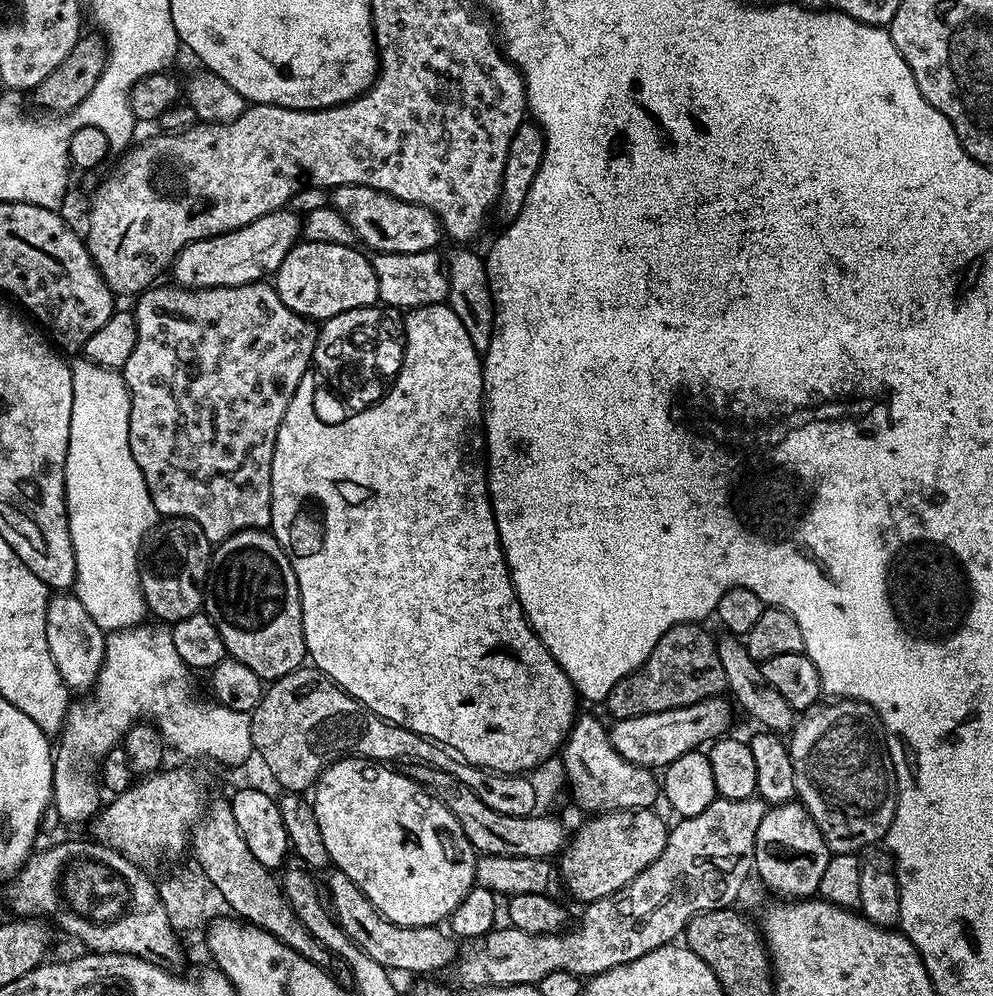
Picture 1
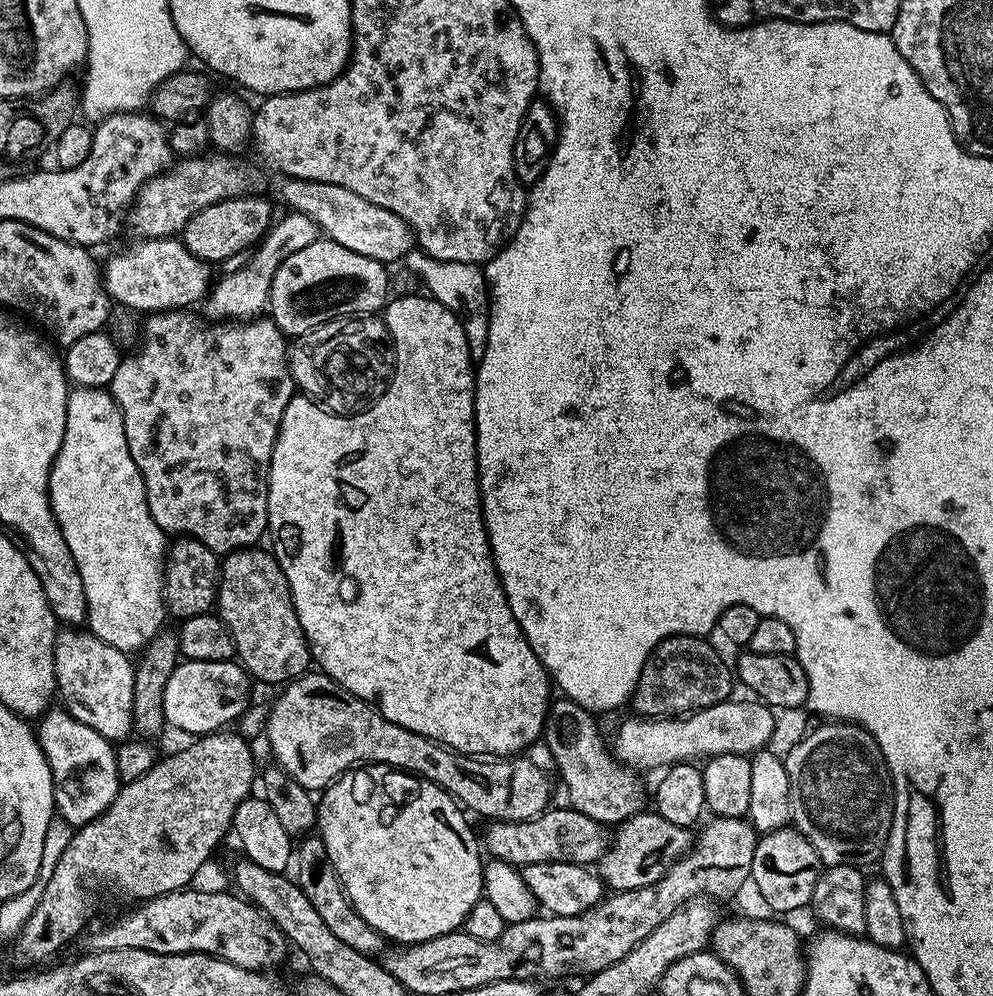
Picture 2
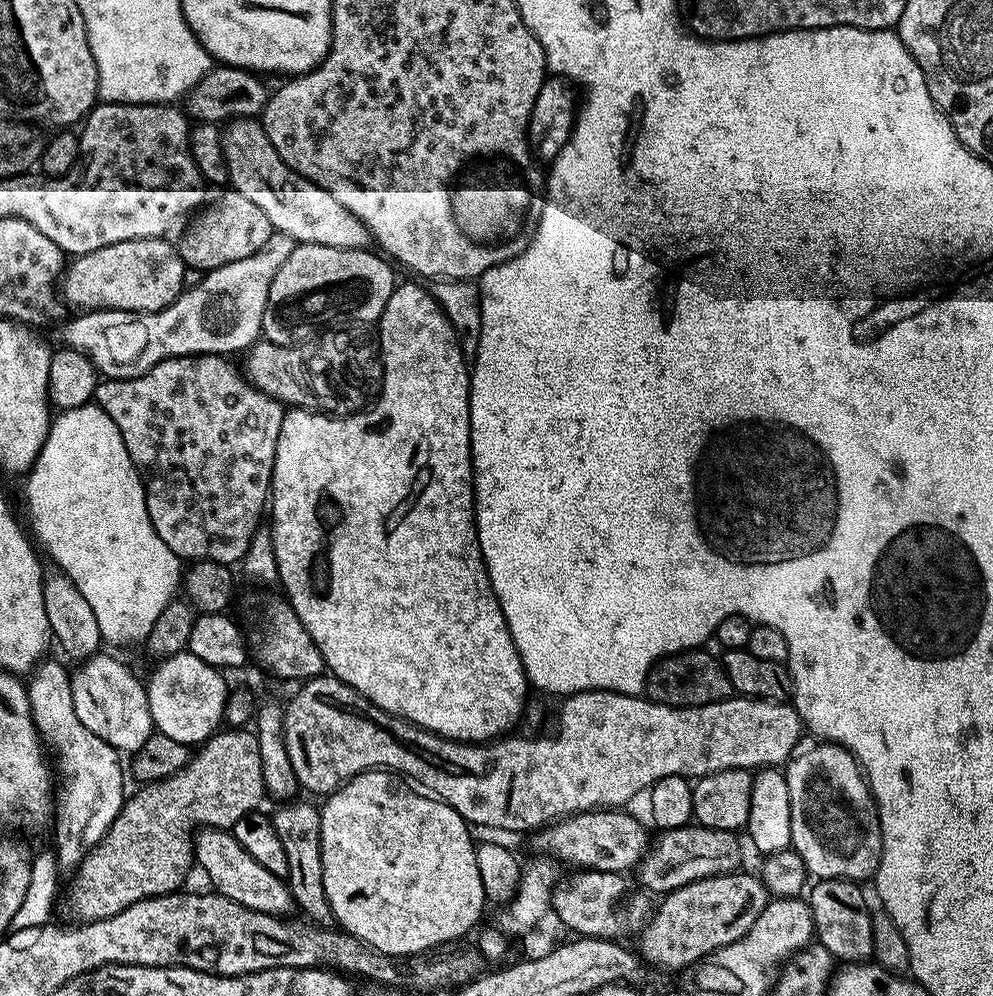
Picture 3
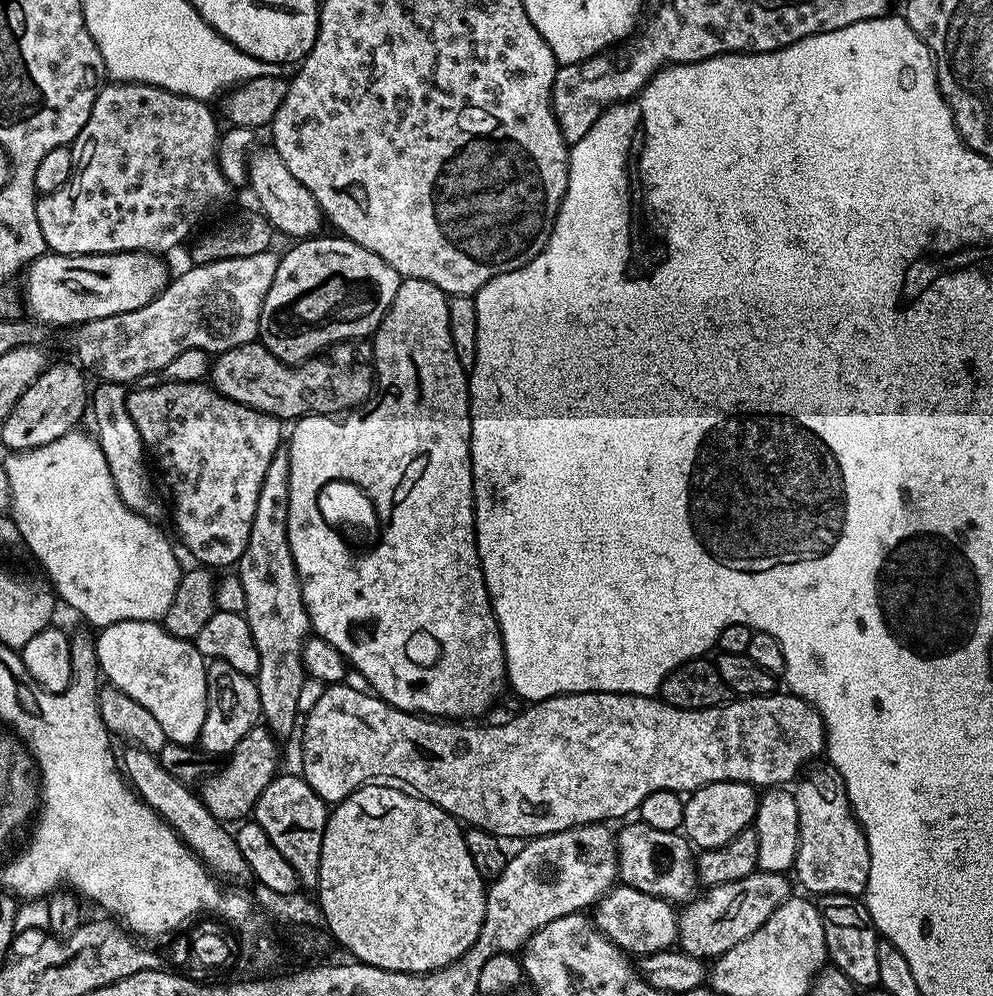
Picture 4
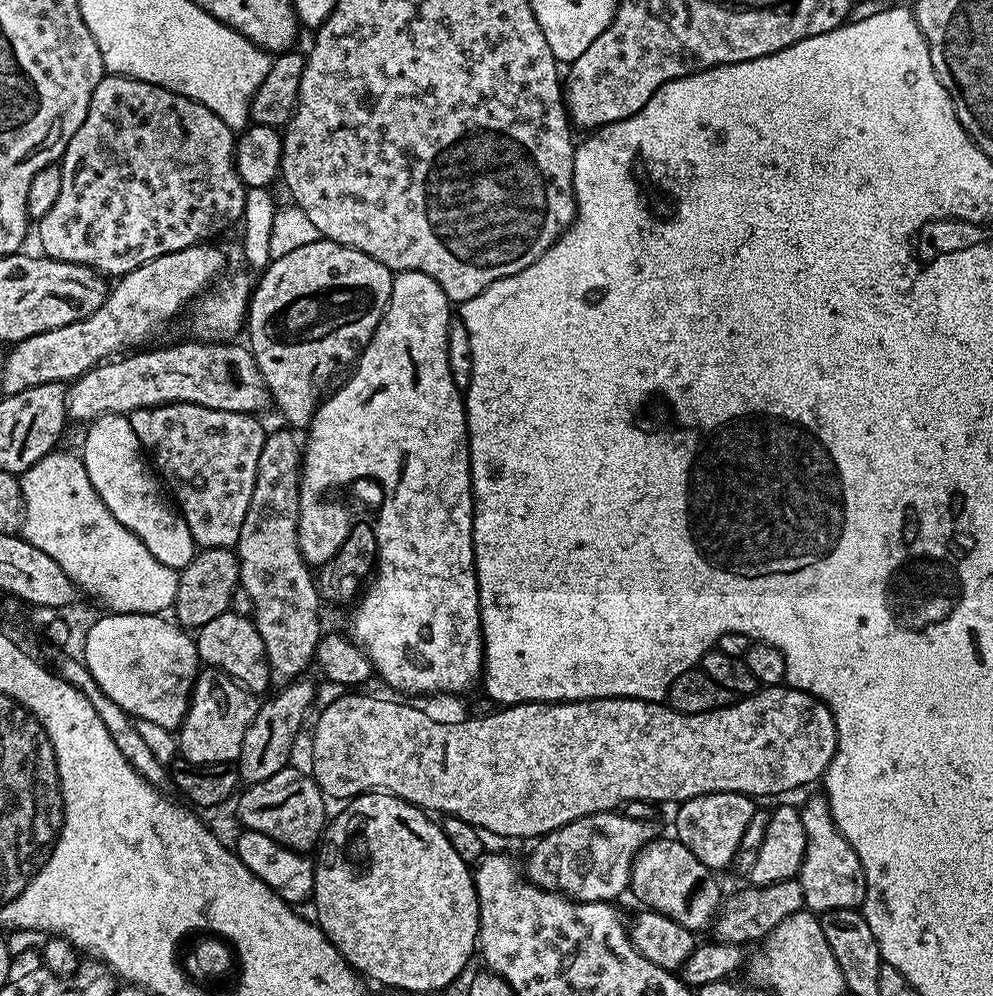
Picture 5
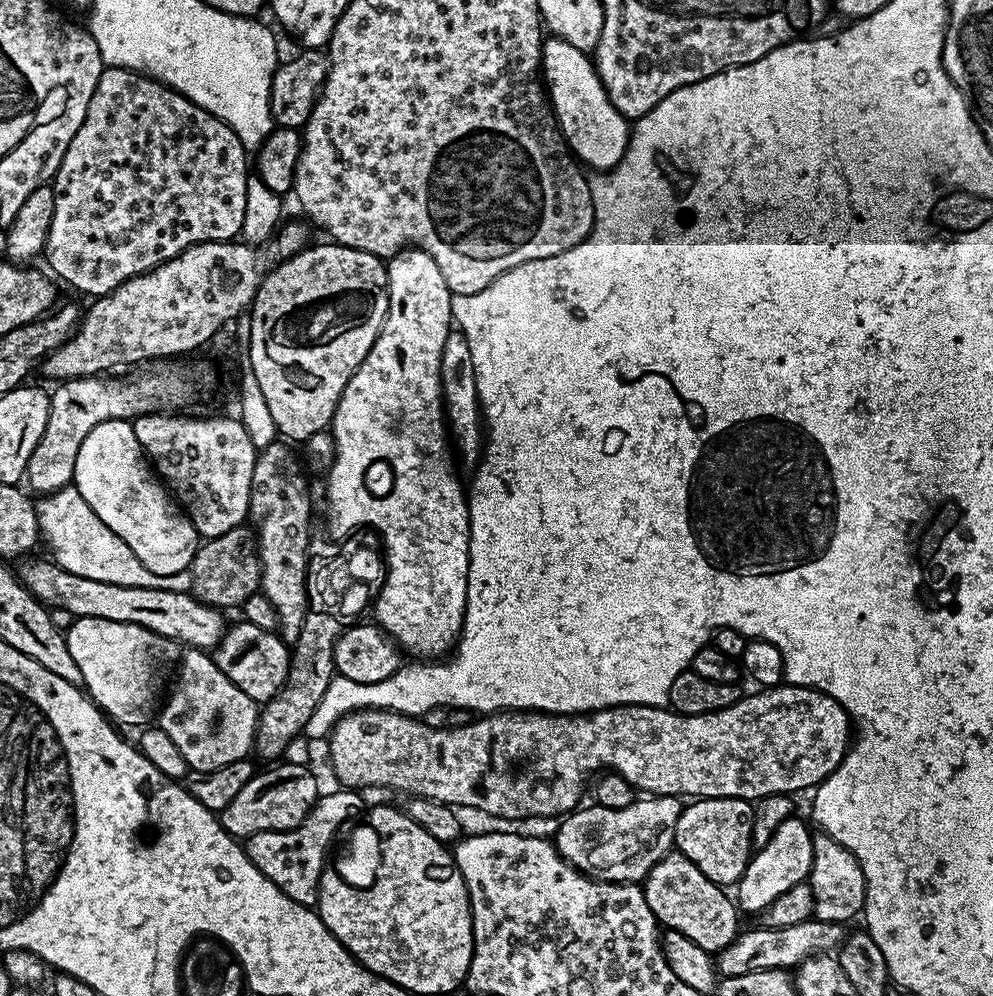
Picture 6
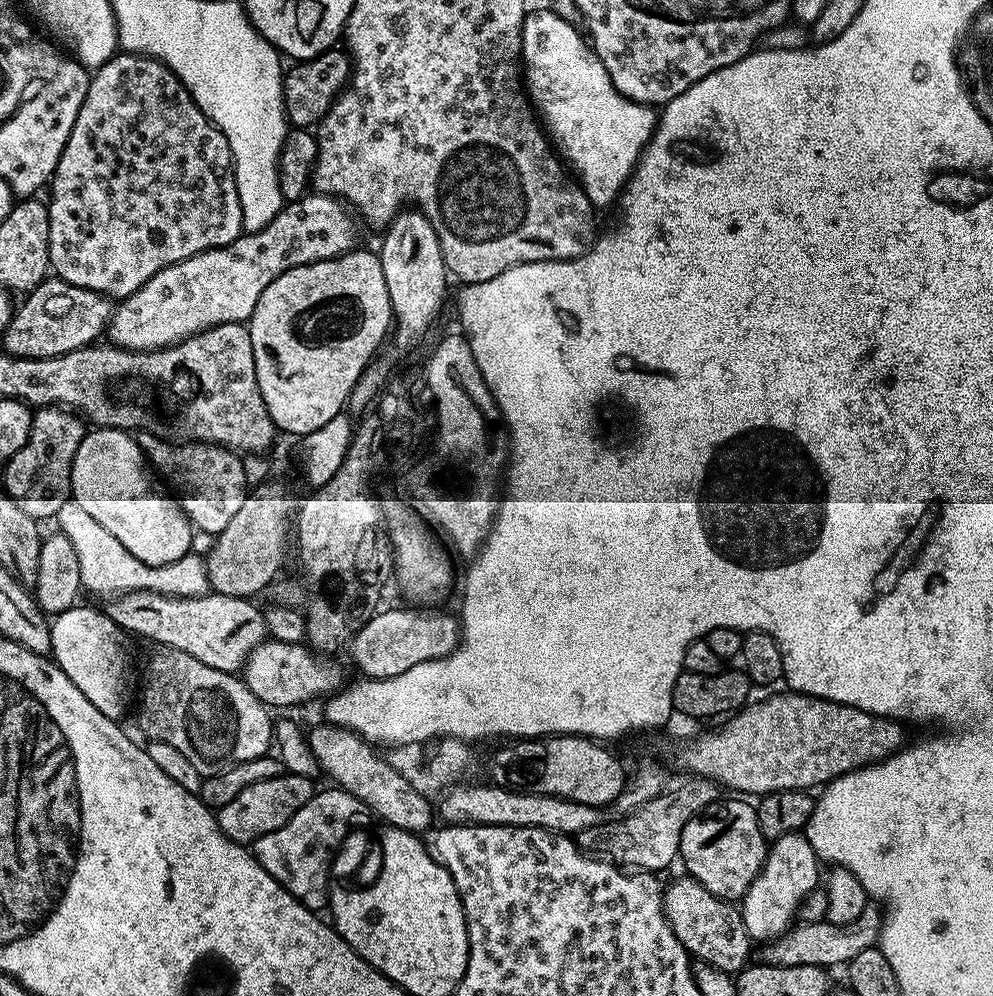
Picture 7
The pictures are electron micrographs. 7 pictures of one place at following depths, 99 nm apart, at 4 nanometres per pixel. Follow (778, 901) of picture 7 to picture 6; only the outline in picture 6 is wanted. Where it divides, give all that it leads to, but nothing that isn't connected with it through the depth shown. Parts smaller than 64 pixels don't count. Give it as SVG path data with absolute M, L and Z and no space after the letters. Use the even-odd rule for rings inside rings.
M799 818L782 822L782 826L774 830L770 842L766 842L766 846L753 851L752 859L748 861L742 878L734 885L734 900L741 913L765 912L770 902L774 902L776 898L782 898L782 894L786 894L790 886L798 886L807 881L814 858L814 846L812 845L814 832L807 823L805 824Z

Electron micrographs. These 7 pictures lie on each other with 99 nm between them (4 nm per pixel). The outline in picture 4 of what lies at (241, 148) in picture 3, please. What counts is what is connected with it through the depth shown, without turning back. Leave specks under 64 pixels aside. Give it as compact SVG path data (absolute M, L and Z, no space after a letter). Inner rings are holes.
M271 146L257 147L248 157L247 187L256 195L255 207L269 221L277 233L285 232L292 238L311 238L321 231L322 213L314 194L286 170L286 162Z

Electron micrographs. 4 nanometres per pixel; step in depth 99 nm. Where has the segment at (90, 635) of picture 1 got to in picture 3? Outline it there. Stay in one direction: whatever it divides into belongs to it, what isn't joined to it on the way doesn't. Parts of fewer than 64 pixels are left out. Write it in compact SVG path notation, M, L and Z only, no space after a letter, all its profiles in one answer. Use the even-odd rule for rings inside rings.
M97 654L83 661L71 673L74 710L91 733L98 735L122 754L135 754L152 736L154 725L148 701L148 689L116 656Z

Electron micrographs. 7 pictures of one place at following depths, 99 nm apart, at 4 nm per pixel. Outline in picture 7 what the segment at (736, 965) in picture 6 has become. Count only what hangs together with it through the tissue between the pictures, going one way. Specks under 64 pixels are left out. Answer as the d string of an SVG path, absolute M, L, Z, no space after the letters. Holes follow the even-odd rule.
M868 903L854 918L854 922L849 924L829 924L821 922L819 924L801 924L784 932L777 940L769 940L763 945L759 959L770 966L806 966L807 964L817 964L819 968L832 970L835 964L846 966L862 950L877 947L880 938L880 922L882 912L879 907L875 908L875 903Z

